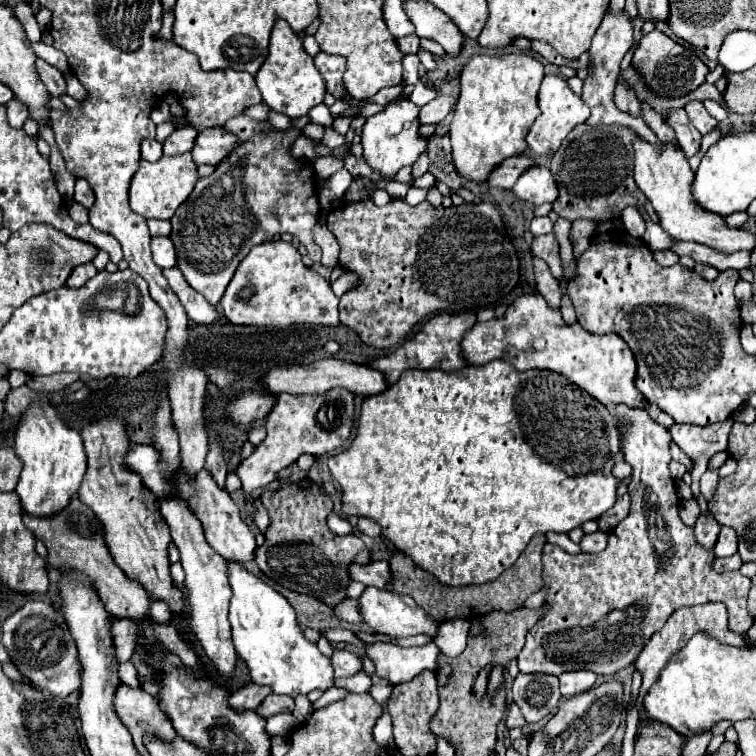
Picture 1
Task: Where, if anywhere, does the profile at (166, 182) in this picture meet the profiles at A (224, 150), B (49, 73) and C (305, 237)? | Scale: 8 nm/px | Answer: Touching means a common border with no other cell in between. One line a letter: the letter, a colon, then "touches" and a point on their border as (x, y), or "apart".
A: touches (194, 158)
B: apart
C: touches (186, 198)

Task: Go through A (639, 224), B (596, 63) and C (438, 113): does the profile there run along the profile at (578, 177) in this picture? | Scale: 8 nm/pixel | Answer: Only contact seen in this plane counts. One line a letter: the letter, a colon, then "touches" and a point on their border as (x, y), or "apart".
A: touches (626, 207)
B: touches (612, 124)
C: apart

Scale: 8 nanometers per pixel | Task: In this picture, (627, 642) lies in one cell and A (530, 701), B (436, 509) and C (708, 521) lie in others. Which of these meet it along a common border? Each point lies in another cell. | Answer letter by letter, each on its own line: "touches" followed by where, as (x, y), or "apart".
A: touches (540, 672)
B: touches (619, 430)
C: touches (698, 541)

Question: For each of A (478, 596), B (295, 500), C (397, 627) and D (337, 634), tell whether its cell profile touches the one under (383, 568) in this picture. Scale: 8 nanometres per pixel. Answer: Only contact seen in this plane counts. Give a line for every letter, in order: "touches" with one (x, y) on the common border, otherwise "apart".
A: touches (390, 573)
B: touches (355, 563)
C: touches (377, 587)
D: apart

